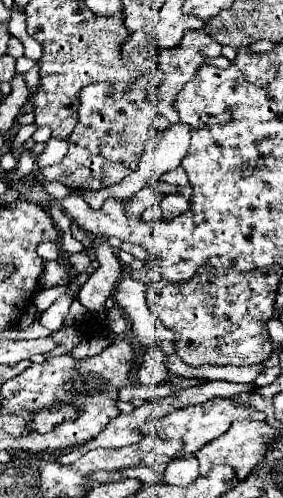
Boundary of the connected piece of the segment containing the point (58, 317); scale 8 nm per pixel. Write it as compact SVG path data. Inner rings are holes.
M72 296L58 298L46 312L42 312L40 324L46 326L48 330L58 330L64 324L64 318L66 318L66 314L70 310L70 304L72 304Z

